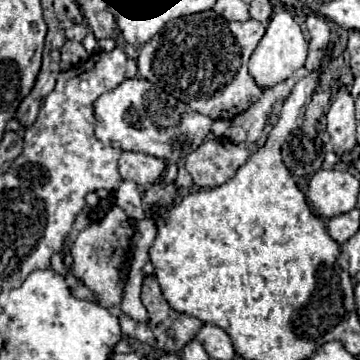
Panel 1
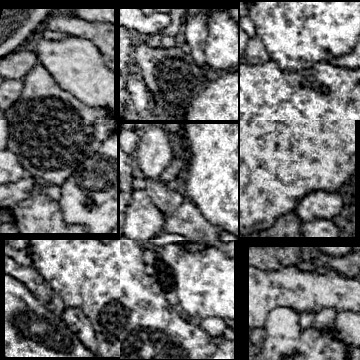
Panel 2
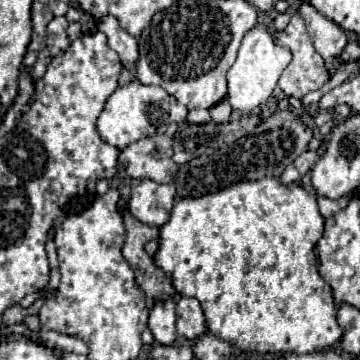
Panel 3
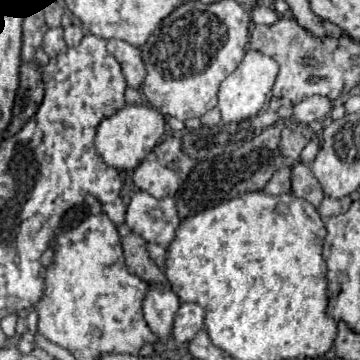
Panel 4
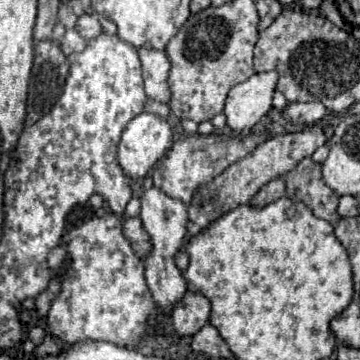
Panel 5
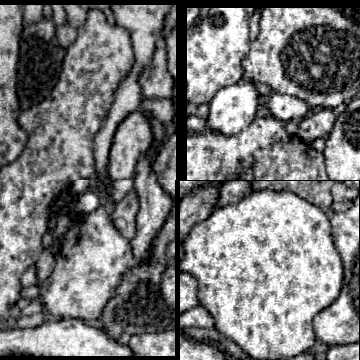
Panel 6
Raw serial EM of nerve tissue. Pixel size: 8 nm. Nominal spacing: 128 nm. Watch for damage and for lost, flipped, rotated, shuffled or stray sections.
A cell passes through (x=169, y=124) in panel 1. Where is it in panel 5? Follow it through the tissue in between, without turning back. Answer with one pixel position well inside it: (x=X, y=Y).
(x=148, y=138)

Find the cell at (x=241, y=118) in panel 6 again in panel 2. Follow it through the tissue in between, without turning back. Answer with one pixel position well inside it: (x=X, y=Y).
(x=75, y=62)

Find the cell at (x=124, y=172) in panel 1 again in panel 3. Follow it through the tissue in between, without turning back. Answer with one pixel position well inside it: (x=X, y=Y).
(x=150, y=160)

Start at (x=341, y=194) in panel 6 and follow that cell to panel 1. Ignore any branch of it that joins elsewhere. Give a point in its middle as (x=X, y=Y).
(x=341, y=228)

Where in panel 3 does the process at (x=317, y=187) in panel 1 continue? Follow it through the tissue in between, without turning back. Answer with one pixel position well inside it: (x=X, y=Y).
(x=356, y=144)

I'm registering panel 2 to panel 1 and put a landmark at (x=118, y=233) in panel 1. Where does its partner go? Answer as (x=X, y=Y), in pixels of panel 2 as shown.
(x=191, y=262)

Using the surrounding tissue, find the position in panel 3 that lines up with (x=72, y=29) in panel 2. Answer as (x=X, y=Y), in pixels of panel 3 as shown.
(x=302, y=36)

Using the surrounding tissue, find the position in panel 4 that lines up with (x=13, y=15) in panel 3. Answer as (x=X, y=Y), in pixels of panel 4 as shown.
(x=11, y=25)

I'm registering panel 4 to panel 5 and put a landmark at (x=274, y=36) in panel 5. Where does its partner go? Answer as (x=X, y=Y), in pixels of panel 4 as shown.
(x=257, y=32)

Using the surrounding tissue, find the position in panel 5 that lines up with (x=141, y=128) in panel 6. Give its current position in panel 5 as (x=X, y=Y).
(x=152, y=135)

